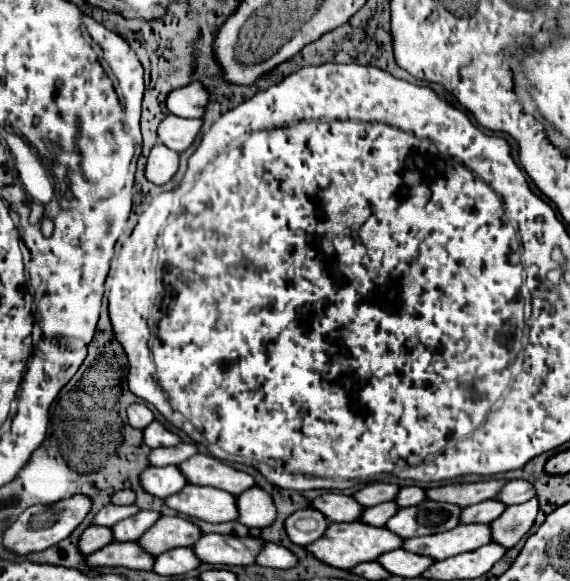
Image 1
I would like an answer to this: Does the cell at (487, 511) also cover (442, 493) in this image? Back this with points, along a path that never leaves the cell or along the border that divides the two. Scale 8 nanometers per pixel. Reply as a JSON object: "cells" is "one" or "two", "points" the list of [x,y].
{"cells":"two","points":[[464,509],[468,508],[469,506],[478,504],[479,502],[484,502],[496,498]]}

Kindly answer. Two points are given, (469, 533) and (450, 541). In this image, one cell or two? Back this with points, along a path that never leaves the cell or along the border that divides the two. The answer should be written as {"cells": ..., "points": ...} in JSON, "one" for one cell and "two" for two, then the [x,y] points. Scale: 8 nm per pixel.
{"cells":"one","points":[[460,539]]}

